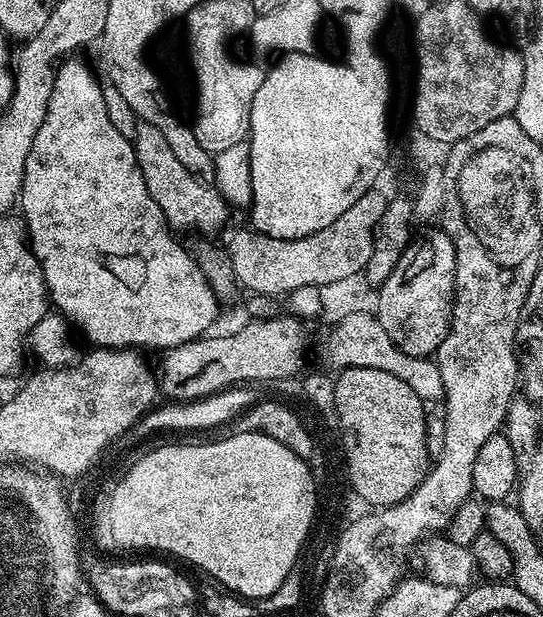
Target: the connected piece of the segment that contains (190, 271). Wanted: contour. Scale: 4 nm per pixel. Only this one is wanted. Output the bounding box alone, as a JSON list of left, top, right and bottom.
[18,58,222,350]

